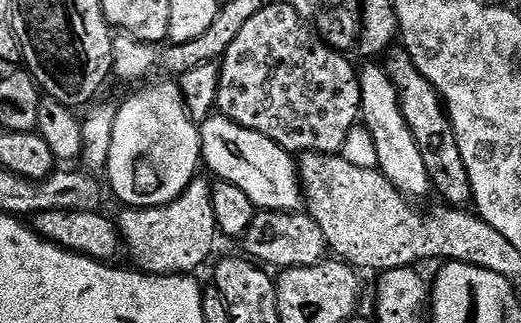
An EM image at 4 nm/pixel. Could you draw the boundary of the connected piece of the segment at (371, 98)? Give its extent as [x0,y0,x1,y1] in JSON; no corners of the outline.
[357,63,432,199]

